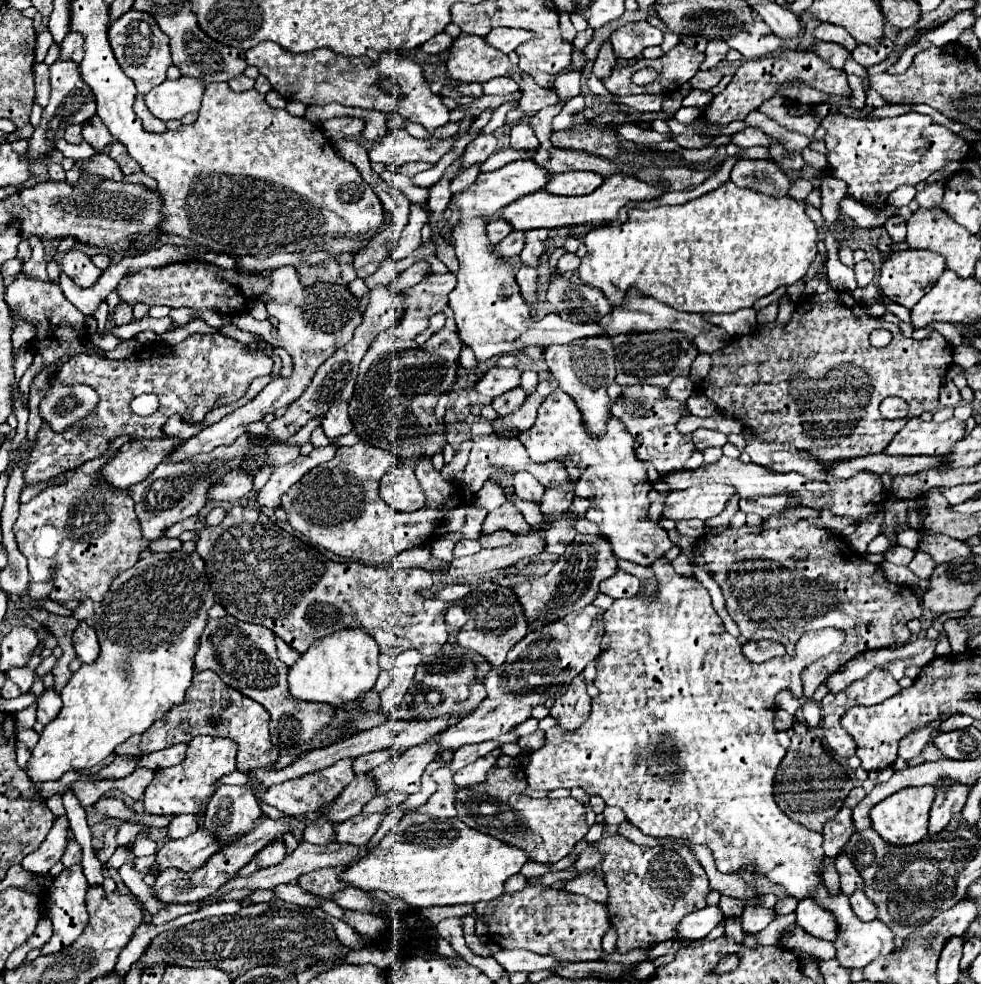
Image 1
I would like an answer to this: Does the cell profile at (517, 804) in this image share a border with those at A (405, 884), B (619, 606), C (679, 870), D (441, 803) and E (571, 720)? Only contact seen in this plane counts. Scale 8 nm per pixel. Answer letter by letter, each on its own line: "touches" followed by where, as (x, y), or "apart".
A: touches (494, 837)
B: touches (524, 777)
C: touches (577, 844)
D: touches (455, 804)
E: apart

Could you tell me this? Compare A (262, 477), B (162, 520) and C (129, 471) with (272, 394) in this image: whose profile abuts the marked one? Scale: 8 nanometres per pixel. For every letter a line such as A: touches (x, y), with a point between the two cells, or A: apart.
A: apart
B: touches (206, 452)
C: touches (174, 450)

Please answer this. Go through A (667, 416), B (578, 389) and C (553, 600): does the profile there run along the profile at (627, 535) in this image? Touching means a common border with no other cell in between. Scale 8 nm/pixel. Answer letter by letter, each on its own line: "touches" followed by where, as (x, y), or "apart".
A: touches (630, 435)
B: touches (581, 417)
C: touches (610, 546)

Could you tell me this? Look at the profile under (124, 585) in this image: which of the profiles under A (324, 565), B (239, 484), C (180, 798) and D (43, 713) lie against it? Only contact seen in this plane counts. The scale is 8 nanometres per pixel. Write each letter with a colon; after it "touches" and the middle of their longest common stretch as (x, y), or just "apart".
A: touches (206, 575)
B: apart
C: apart
D: touches (59, 711)

